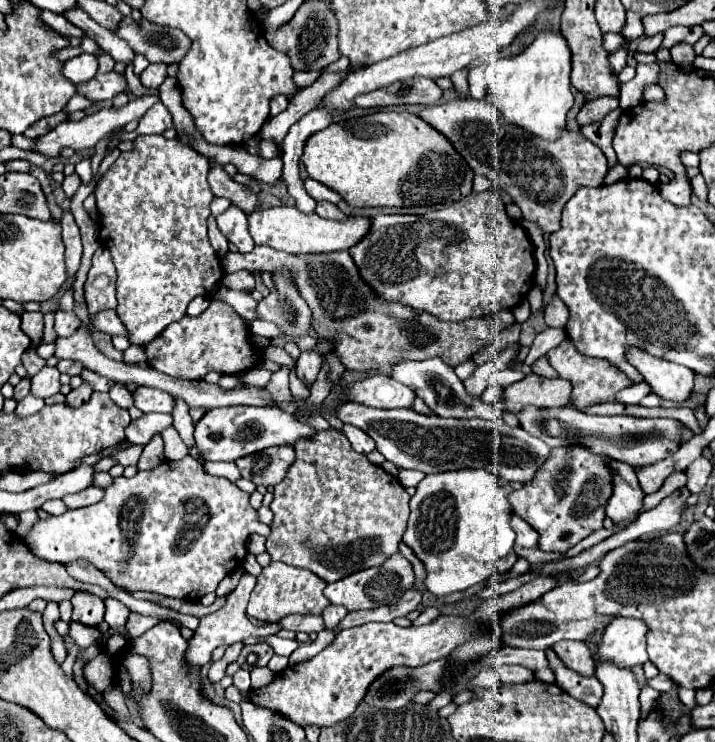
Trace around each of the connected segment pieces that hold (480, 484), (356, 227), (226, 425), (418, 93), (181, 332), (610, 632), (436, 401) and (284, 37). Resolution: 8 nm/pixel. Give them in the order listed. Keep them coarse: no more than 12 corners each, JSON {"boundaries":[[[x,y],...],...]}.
{"boundaries":[[[486,469],[426,475],[404,543],[444,597],[512,551],[512,505]],[[296,207],[248,215],[256,245],[284,253],[350,249],[366,217],[344,223]],[[280,407],[210,409],[194,425],[206,461],[294,445],[314,429]],[[426,77],[360,95],[358,107],[436,105],[442,89]],[[222,301],[144,345],[166,375],[252,369],[260,349]],[[608,623],[600,655],[620,667],[648,661],[648,623]],[[440,355],[392,363],[390,377],[412,387],[440,417],[484,417]],[[322,1],[300,5],[264,33],[296,71],[340,59],[336,19]]]}

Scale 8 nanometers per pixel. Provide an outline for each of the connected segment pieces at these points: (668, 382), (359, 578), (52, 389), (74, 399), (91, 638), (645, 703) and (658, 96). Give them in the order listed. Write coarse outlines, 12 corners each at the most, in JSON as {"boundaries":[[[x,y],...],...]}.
{"boundaries":[[[628,347],[628,363],[662,399],[684,401],[694,371]],[[400,553],[324,589],[348,611],[396,603],[414,583]],[[44,367],[32,377],[30,393],[46,399],[60,391],[60,371]],[[88,383],[66,395],[70,407],[80,407],[90,399],[92,389]],[[70,623],[70,637],[80,647],[98,645],[98,627]],[[647,685],[639,695],[641,718],[652,709],[660,692]],[[662,87],[644,89],[644,101],[662,103],[666,99]]]}

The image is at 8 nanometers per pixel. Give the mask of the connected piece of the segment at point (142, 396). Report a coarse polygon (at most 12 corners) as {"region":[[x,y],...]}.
{"region":[[138,387],[134,405],[144,413],[172,413],[174,399],[160,389]]}

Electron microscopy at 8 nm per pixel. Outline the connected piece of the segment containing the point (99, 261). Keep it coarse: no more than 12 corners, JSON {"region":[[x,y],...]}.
{"region":[[108,249],[94,253],[84,291],[90,317],[116,309],[116,267]]}

